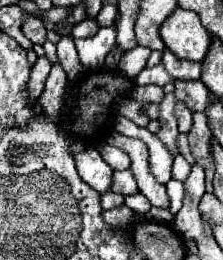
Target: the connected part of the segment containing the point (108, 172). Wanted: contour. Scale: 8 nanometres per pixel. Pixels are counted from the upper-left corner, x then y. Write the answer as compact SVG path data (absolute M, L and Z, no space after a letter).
M70 142L70 154L74 154L78 176L94 190L108 192L112 182L112 168L102 160L98 150L88 142Z

